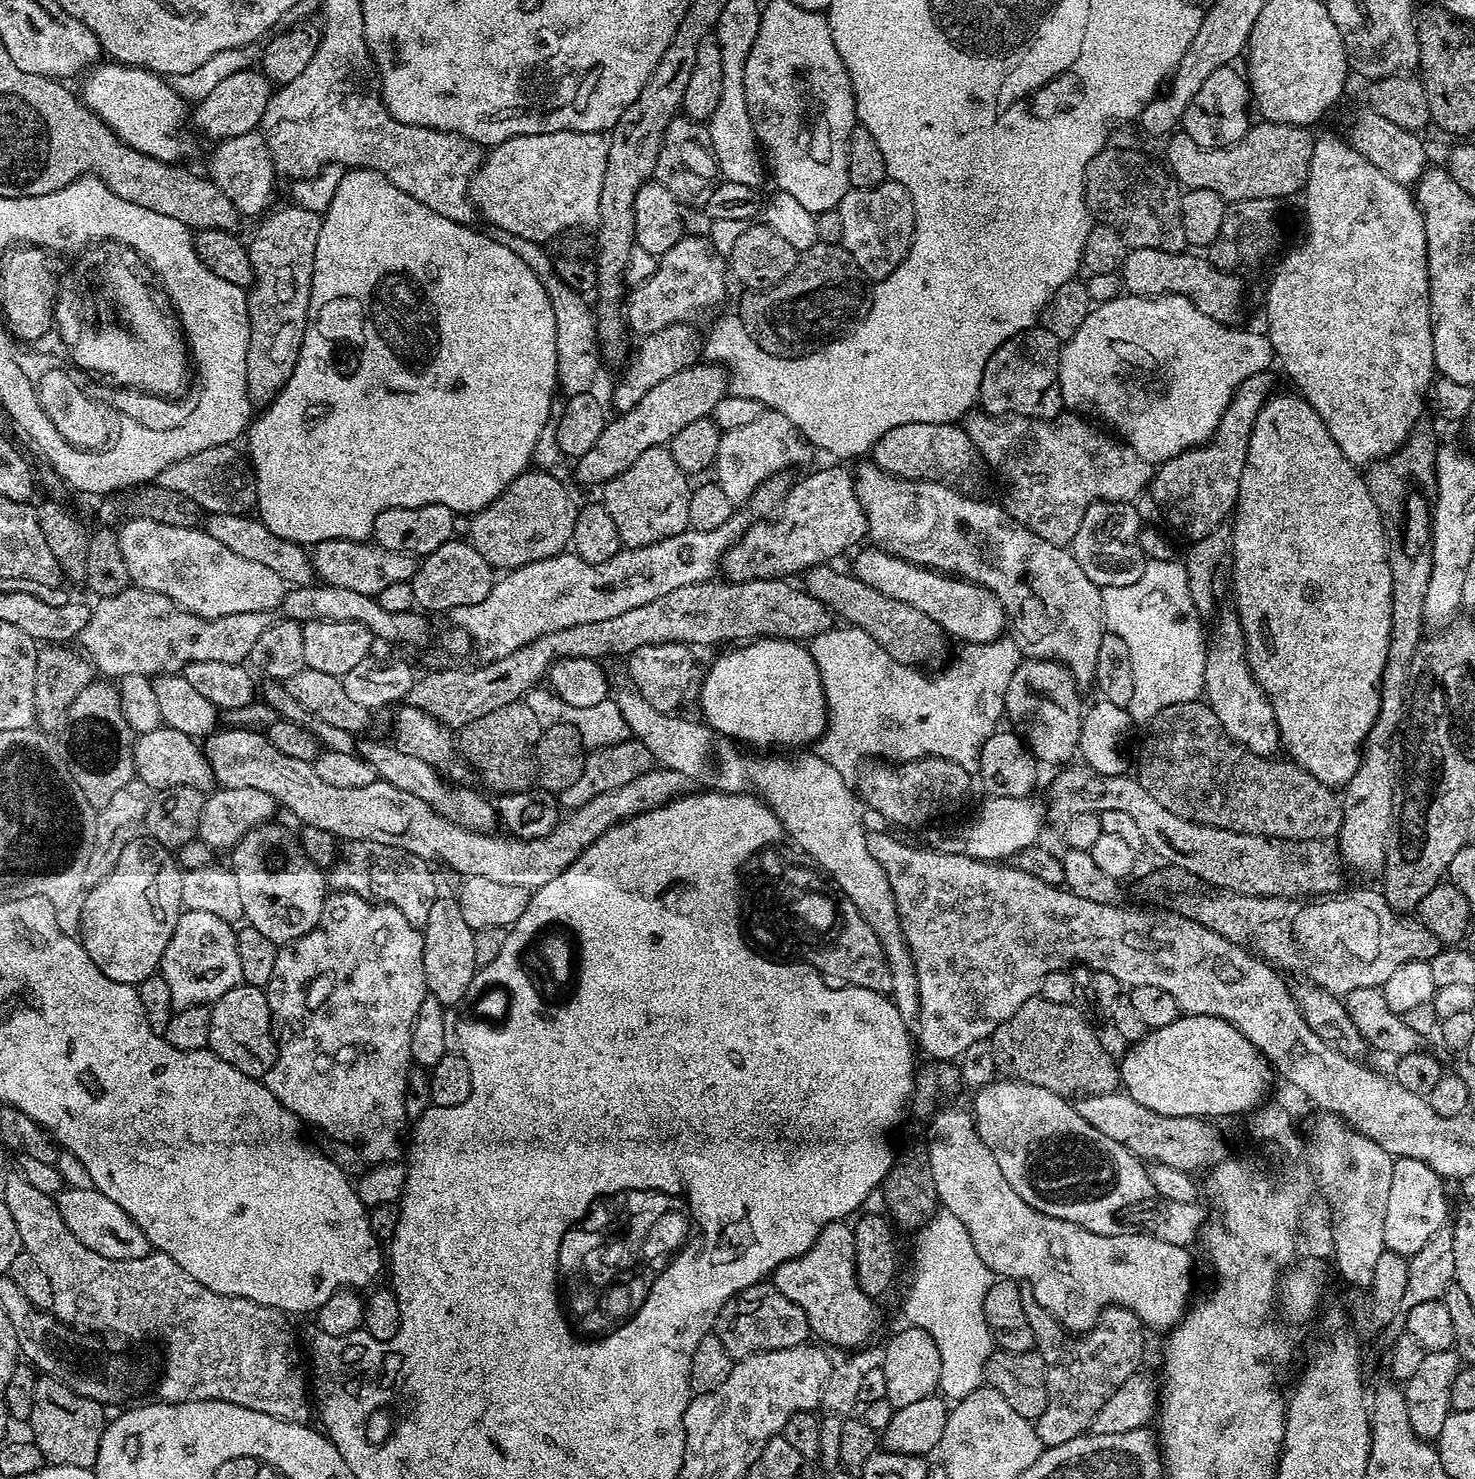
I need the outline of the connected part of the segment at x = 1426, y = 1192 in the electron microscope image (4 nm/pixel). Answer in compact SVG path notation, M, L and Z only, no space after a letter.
M1401 1156L1393 1163L1390 1196L1386 1198L1384 1246L1387 1251L1411 1258L1449 1223L1448 1196L1440 1184L1442 1177L1430 1170L1426 1162Z

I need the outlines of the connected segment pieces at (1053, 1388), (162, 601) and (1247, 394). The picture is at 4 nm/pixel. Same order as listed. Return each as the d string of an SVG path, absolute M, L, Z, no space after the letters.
M1031 1294L1024 1297L1024 1309L1030 1330L1034 1330L1035 1351L1044 1359L1048 1371L1048 1405L1034 1421L1034 1427L1044 1448L1057 1448L1087 1433L1093 1427L1096 1415L1107 1404L1109 1406L1119 1387L1131 1375L1141 1371L1146 1329L1128 1308L1113 1306L1105 1311L1100 1323L1075 1348L1073 1337Z
M129 586L122 594L105 596L95 601L91 609L88 624L80 631L78 644L81 644L83 655L90 661L93 669L100 672L101 677L123 678L136 676L139 678L155 678L157 676L174 676L183 673L188 664L198 662L218 662L232 665L243 665L254 650L254 642L262 638L269 628L270 616L266 612L252 612L249 616L223 616L217 620L203 620L193 616L183 608L177 608L172 600L159 596L145 588Z
M1271 371L1246 378L1233 394L1230 406L1222 414L1216 433L1199 448L1189 448L1173 460L1165 460L1155 469L1150 485L1150 496L1156 499L1164 516L1189 541L1200 540L1221 527L1233 515L1242 470L1248 461L1248 447L1254 430L1256 415L1270 396Z

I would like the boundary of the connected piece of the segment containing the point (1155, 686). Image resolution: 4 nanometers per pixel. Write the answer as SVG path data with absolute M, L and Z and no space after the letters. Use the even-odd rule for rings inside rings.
M1174 561L1149 563L1138 582L1102 591L1107 631L1126 642L1134 666L1134 698L1127 708L1133 725L1147 725L1166 706L1200 700L1205 695L1206 628L1204 632L1194 598L1190 598L1188 572L1183 563ZM1176 600L1188 600L1188 628L1184 628L1184 612L1176 612Z

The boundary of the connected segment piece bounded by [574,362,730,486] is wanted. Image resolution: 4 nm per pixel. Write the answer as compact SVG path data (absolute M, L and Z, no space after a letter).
M697 362L680 373L671 375L665 381L658 382L653 389L645 393L633 409L617 415L617 420L609 419L605 423L598 442L594 442L594 446L590 446L590 450L586 450L586 454L575 461L575 479L580 479L584 484L597 484L597 486L607 484L618 474L630 470L630 466L634 466L634 462L638 462L638 458L642 458L642 454L646 454L646 450L659 448L671 442L678 434L678 430L682 430L682 426L686 426L690 422L709 419L713 415L715 407L718 406L718 402L728 396L729 392L727 373L719 365L711 362Z

